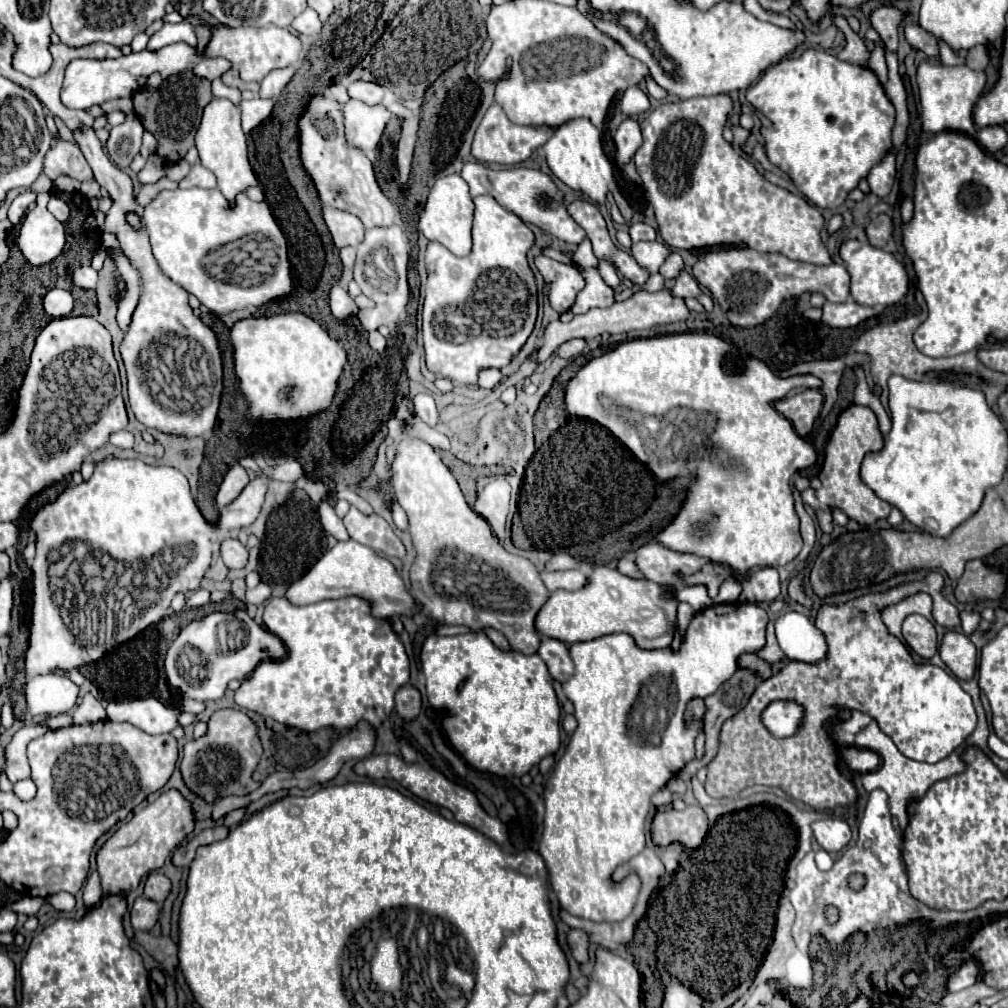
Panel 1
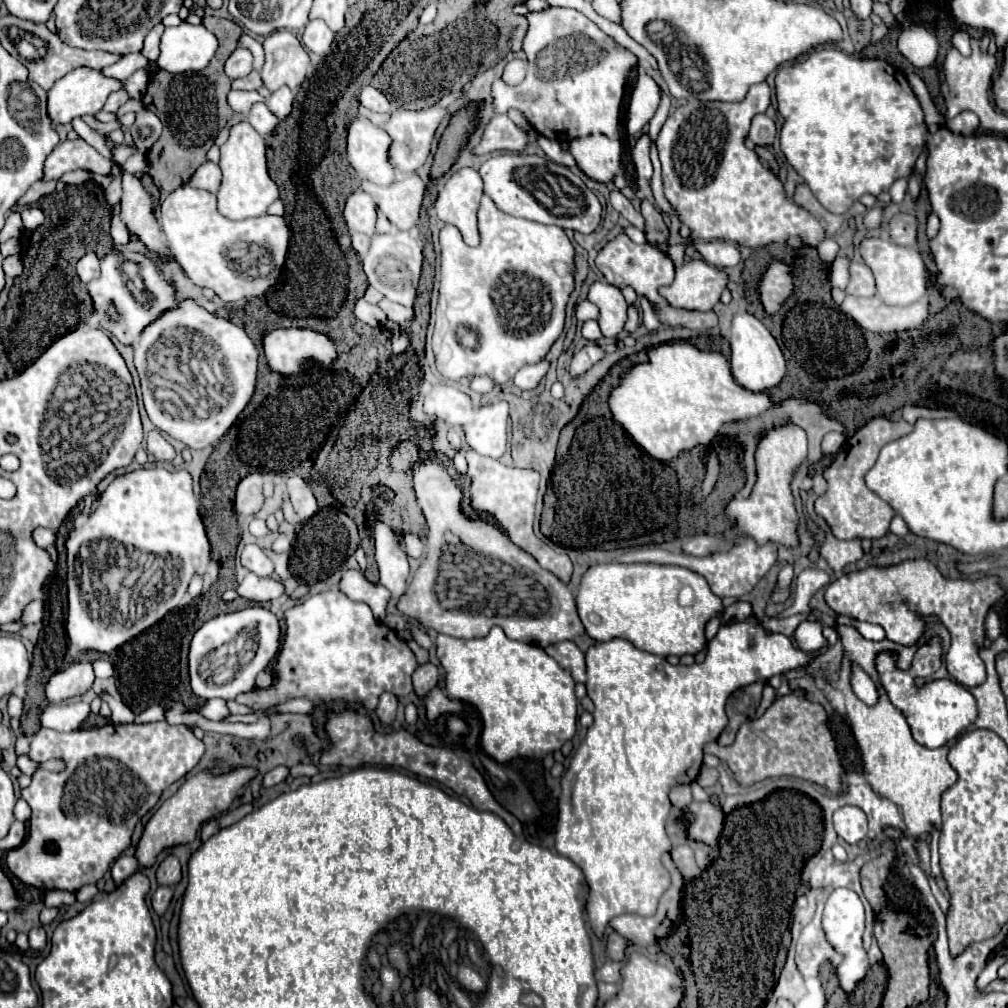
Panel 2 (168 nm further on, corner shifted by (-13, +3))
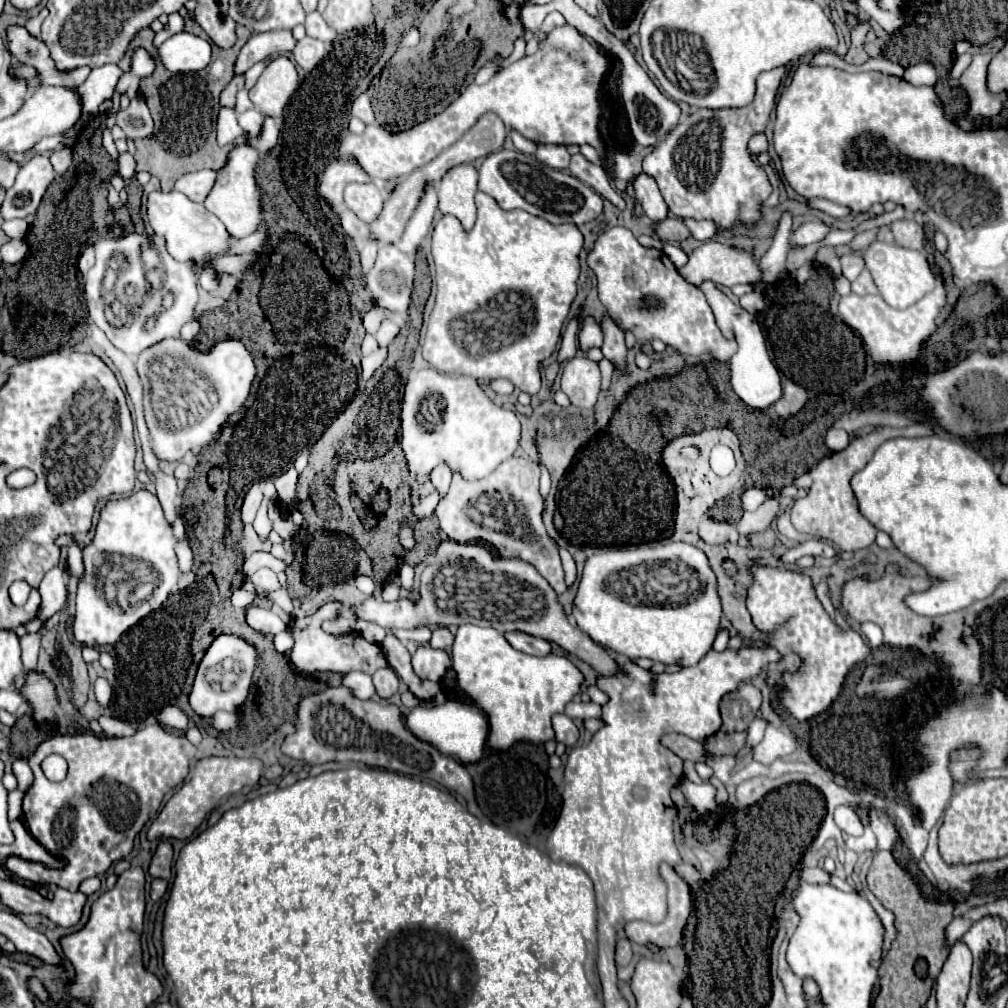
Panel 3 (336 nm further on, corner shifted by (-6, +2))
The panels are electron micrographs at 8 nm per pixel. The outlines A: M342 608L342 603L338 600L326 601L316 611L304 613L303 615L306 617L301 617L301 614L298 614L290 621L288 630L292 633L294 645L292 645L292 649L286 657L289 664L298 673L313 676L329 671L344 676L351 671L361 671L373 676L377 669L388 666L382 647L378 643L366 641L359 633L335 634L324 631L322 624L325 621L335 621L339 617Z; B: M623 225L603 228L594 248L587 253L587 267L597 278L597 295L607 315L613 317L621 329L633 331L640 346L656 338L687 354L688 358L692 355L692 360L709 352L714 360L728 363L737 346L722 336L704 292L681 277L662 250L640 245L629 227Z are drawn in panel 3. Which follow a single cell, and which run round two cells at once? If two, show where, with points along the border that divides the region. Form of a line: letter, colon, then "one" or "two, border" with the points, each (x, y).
A: one
B: one

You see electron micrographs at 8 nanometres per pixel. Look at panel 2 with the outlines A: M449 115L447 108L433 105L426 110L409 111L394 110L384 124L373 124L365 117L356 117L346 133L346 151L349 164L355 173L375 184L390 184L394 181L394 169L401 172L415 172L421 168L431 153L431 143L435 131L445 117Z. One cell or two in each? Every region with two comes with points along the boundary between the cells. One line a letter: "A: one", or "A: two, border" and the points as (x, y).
A: two, border (382, 125), (390, 137), (387, 156), (388, 162), (392, 166)

